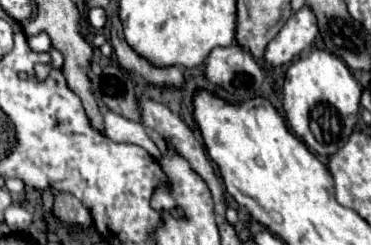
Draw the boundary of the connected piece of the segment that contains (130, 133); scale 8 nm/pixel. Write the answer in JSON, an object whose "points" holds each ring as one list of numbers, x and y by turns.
{"points":[[112,111,104,113,104,125,106,125,106,137,112,139,114,143,132,143,144,147,154,159,160,159,162,153,156,147,156,143,150,139,142,123,124,119,122,115,116,115]]}

